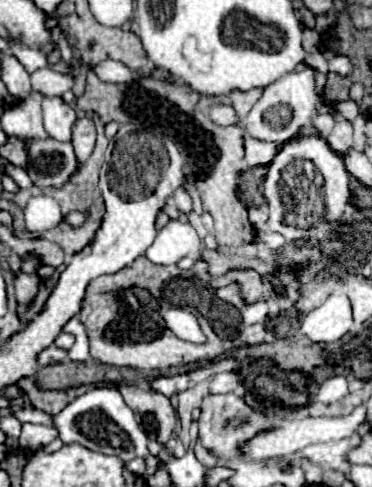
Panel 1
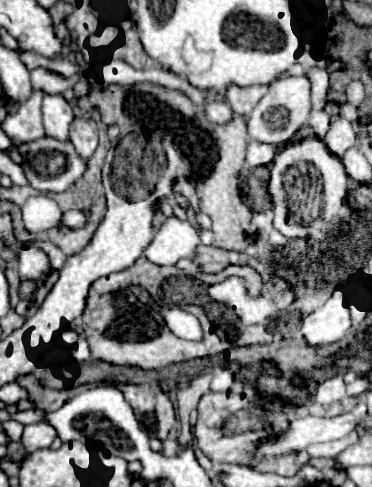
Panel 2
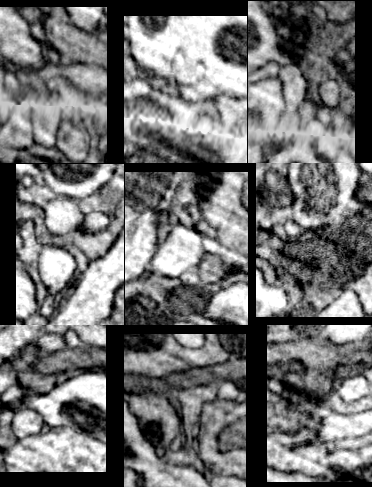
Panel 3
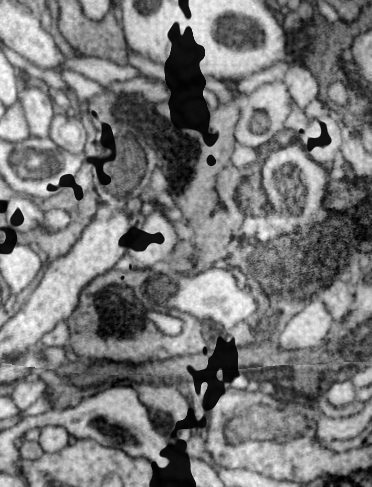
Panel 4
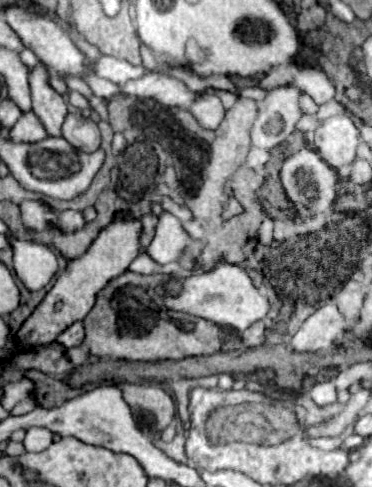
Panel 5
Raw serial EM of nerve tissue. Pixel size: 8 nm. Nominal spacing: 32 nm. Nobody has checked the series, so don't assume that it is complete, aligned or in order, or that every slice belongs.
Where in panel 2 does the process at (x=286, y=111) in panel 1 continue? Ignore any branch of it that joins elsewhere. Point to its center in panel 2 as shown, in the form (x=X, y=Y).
(x=283, y=110)

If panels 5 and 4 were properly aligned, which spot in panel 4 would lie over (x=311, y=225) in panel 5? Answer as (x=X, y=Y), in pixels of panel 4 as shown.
(x=296, y=225)

